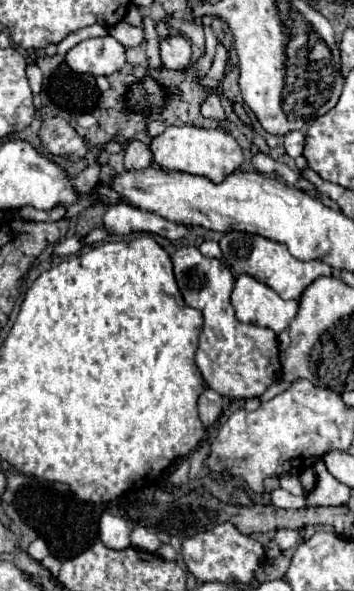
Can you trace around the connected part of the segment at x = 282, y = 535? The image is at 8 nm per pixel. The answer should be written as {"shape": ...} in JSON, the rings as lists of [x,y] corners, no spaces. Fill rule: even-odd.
{"shape":[[[278,529],[276,535],[274,535],[274,543],[276,543],[282,551],[294,549],[294,547],[300,543],[300,533],[294,531],[294,529]]]}

